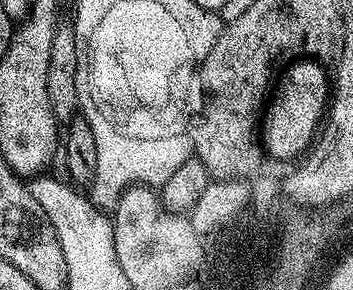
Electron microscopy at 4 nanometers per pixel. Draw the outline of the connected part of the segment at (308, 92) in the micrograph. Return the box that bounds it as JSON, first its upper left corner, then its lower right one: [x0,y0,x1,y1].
[261,59,329,159]

